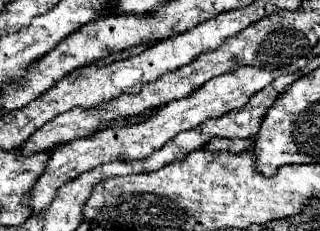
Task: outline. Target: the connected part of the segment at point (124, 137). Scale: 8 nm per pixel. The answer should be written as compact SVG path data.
M240 67L232 73L226 73L226 75L220 75L212 81L208 81L204 87L196 89L194 93L190 93L188 97L184 97L180 101L172 101L168 107L166 105L160 107L154 117L146 119L140 125L130 125L130 127L124 127L124 129L104 129L104 131L98 131L90 137L76 139L76 141L70 141L70 143L64 143L60 147L56 147L50 153L50 161L48 161L48 167L46 167L44 175L38 179L36 187L32 189L32 209L34 209L34 213L40 213L40 211L48 209L48 205L54 199L54 193L66 181L82 175L84 171L90 171L90 169L102 165L102 163L134 161L134 159L148 157L152 151L160 149L166 141L176 137L176 133L190 131L196 125L204 123L206 119L222 117L224 113L230 113L232 109L244 107L254 93L258 93L260 89L270 85L280 73L282 73L280 69L278 71L262 71L262 69L252 69L252 67Z

